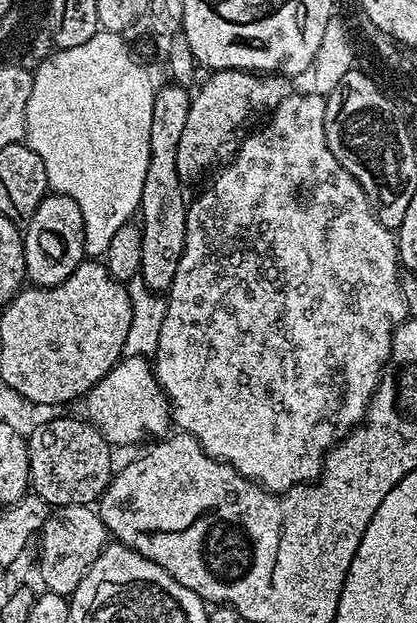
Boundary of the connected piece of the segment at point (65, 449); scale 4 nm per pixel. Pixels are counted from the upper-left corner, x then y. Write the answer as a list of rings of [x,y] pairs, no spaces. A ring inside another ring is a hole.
[[[53,418],[50,422],[43,423],[33,435],[30,433],[27,441],[29,443],[29,480],[32,493],[43,498],[50,507],[92,505],[108,488],[109,480],[115,473],[112,454],[114,451],[108,439],[90,421],[80,422],[77,418]]]

